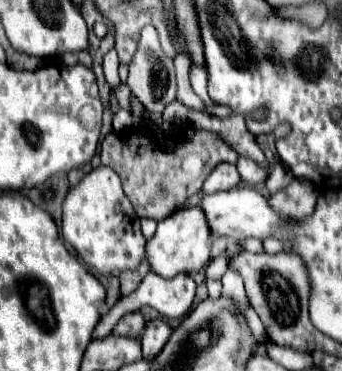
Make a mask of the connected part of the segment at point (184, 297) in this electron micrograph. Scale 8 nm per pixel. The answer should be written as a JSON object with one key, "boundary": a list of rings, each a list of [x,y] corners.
{"boundary":[[[149,273],[143,279],[143,283],[139,285],[137,291],[133,291],[127,297],[121,297],[115,306],[106,315],[101,317],[93,331],[92,340],[101,339],[111,334],[123,315],[137,311],[143,305],[151,305],[165,319],[183,319],[189,313],[189,309],[193,305],[193,299],[195,299],[195,281],[193,281],[191,275],[175,275],[175,279],[159,279],[159,275],[151,275]]]}

